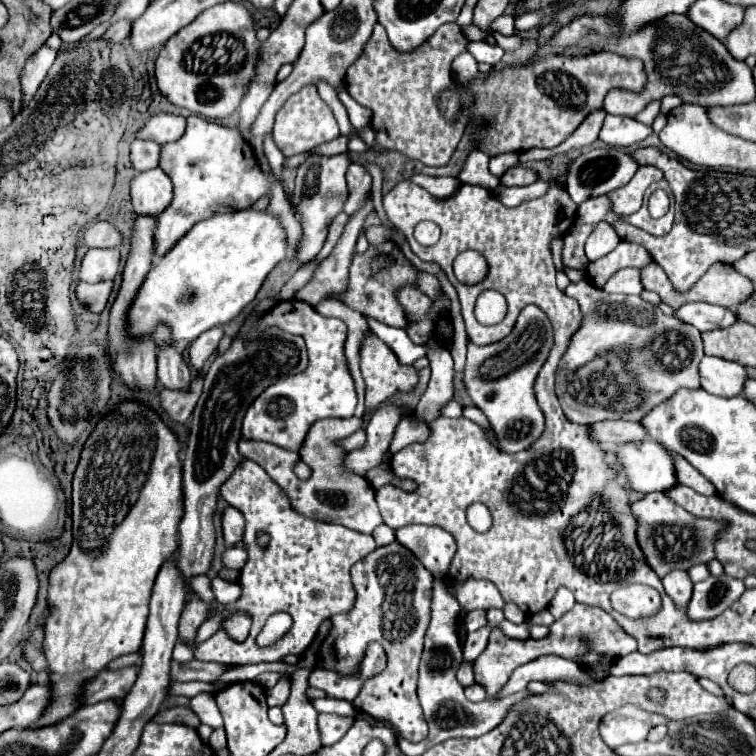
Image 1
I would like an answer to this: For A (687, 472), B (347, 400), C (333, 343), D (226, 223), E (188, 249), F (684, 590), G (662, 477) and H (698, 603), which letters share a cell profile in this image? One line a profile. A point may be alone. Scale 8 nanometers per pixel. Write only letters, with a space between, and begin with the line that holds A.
A
B C
D E
F
G
H

